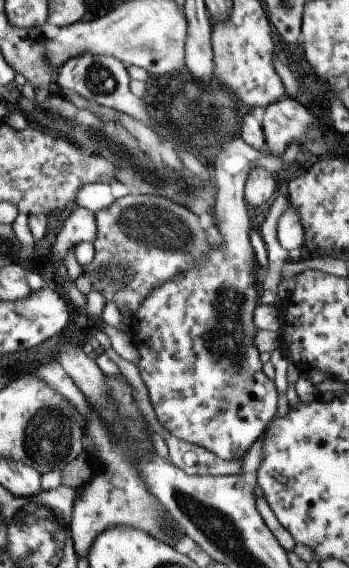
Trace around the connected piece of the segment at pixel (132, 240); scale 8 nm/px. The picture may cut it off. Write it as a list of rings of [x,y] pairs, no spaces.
[[[154,194],[126,195],[117,199],[110,208],[96,212],[98,236],[94,240],[96,256],[88,266],[82,266],[86,274],[94,274],[104,266],[122,264],[128,268],[128,280],[116,282],[102,274],[94,290],[102,292],[107,302],[118,304],[118,308],[130,308],[136,314],[142,302],[154,292],[154,288],[174,280],[174,276],[196,268],[210,252],[212,244],[206,234],[207,226],[198,214],[174,199]]]

